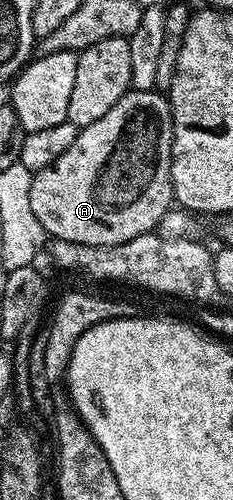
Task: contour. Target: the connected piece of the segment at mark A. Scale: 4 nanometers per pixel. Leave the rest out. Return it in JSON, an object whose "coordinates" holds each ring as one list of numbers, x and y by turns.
{"coordinates":[[131,89,127,91,124,97,120,97,120,101,116,101,116,105,112,105,112,109,108,109,108,113,104,113,104,117,100,117,100,121,92,121,92,125,81,128,76,141,72,141,72,146,66,152,60,153,60,157,56,157,56,161,52,161,52,165,48,165,48,169,33,172,32,213,36,213,36,221,40,221,40,225,46,230,47,236,63,243,77,243,79,247,109,249,124,245,141,235,151,234,157,228,161,219,172,210,172,204,174,203,174,186,172,185,172,173,170,172,173,140,174,118,170,112,169,98,157,90,136,91]]}

